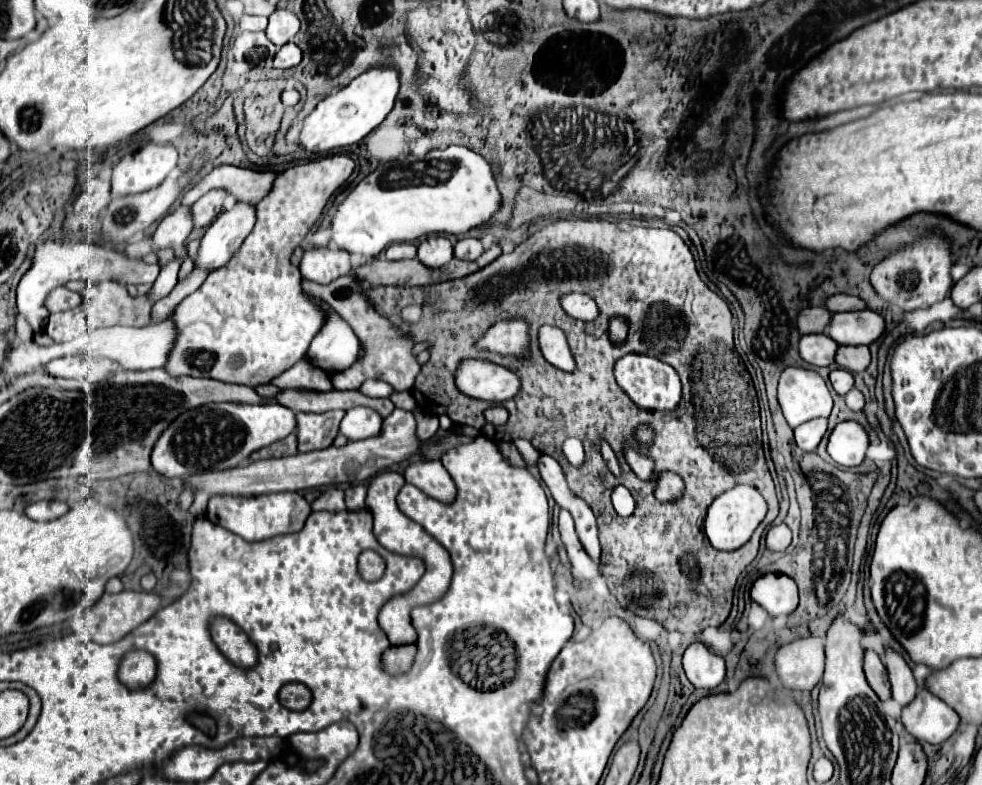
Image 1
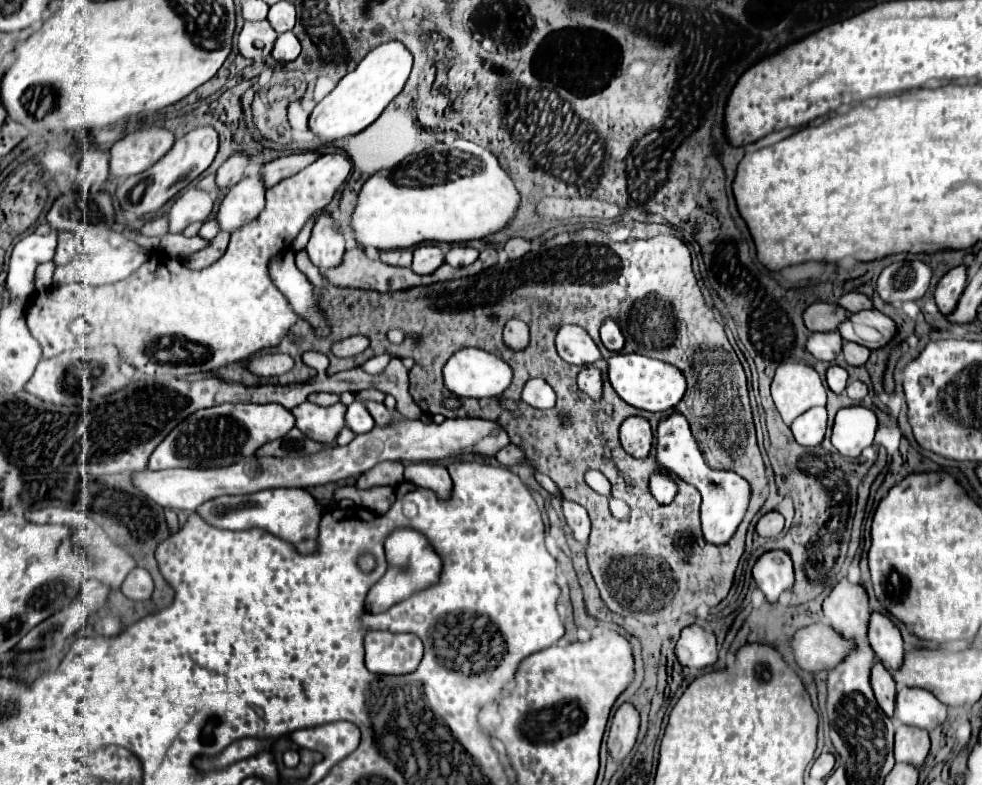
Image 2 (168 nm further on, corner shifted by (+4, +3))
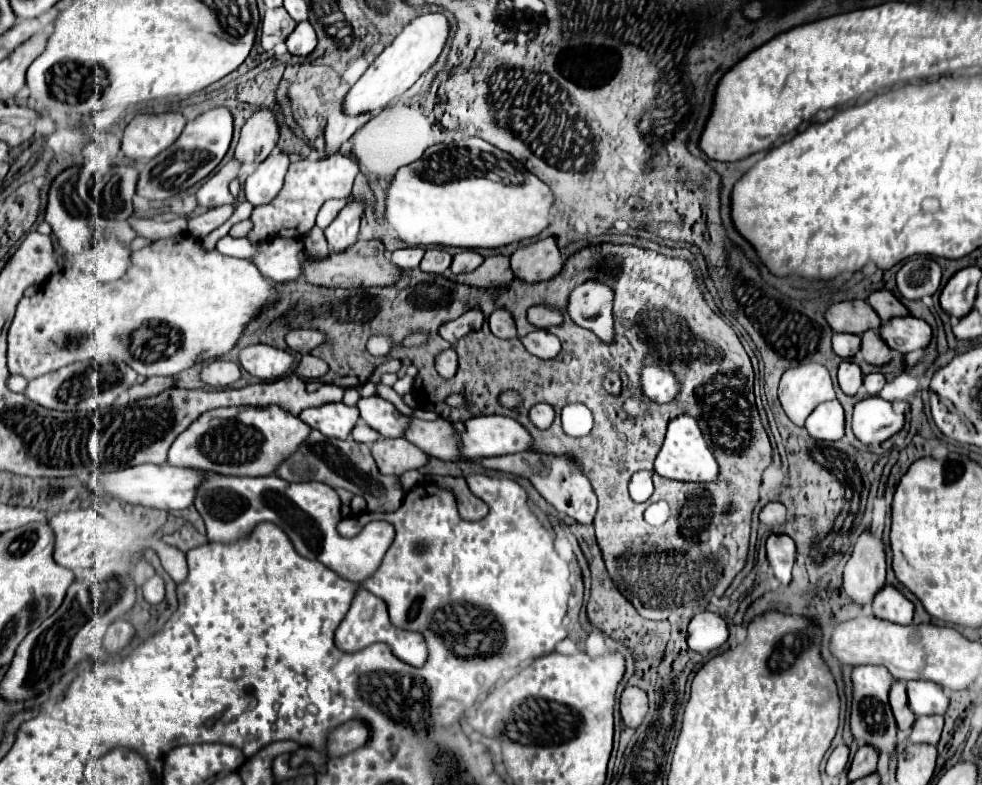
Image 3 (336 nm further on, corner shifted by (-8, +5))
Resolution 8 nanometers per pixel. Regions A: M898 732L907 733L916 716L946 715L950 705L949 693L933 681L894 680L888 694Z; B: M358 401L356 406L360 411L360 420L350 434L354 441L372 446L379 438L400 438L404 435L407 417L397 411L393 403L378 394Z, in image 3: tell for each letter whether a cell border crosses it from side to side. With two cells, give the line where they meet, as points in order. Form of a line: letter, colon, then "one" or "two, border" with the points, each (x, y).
A: two, border (906, 682), (905, 693), (908, 706), (916, 715)
B: two, border (360, 420), (362, 419), (382, 437)

